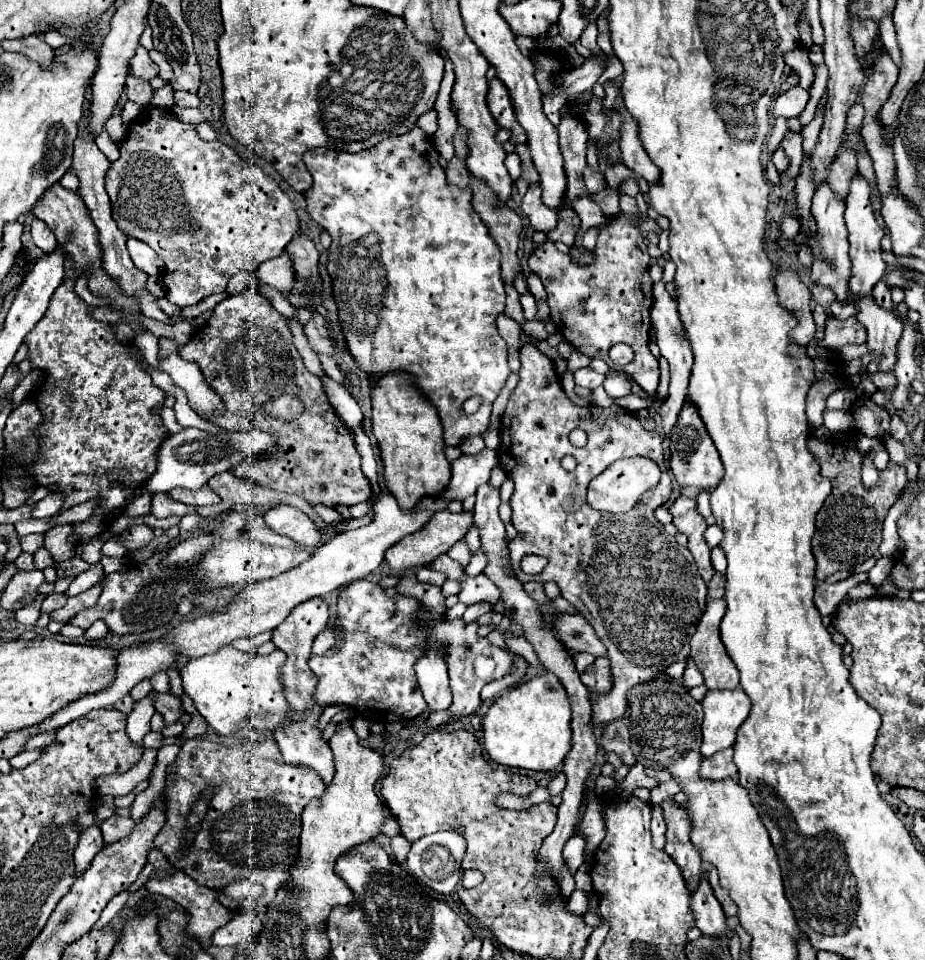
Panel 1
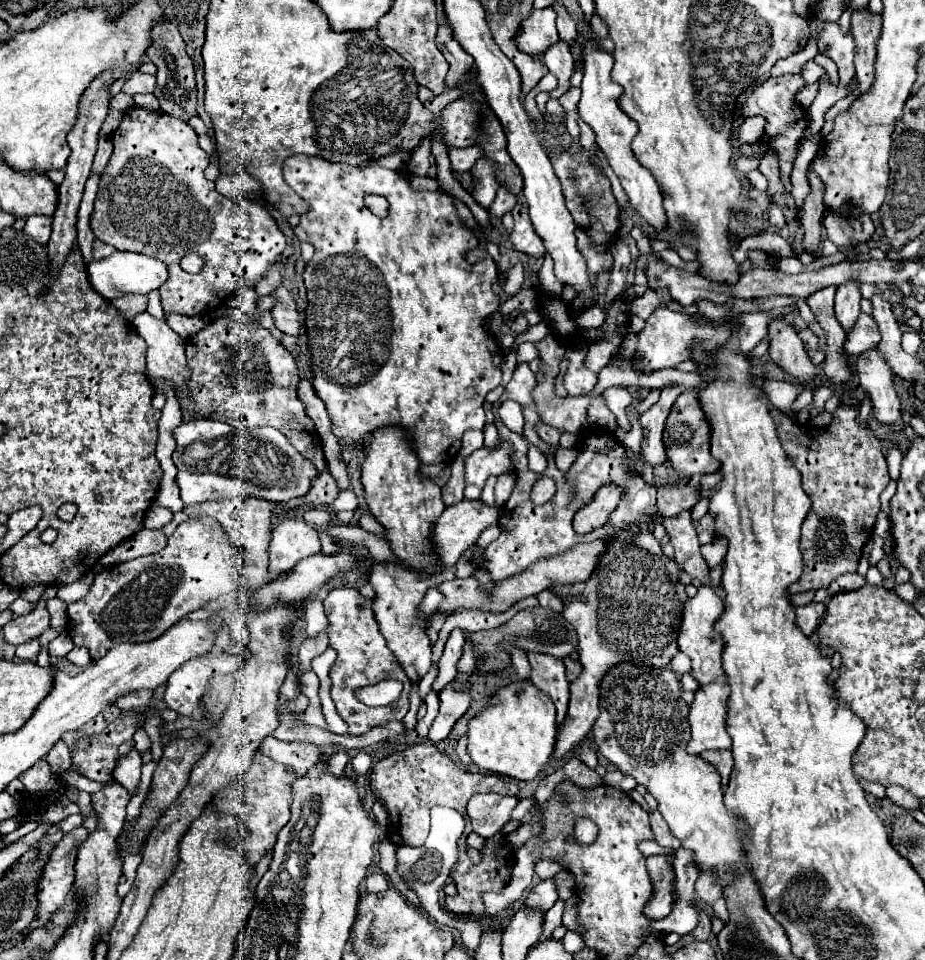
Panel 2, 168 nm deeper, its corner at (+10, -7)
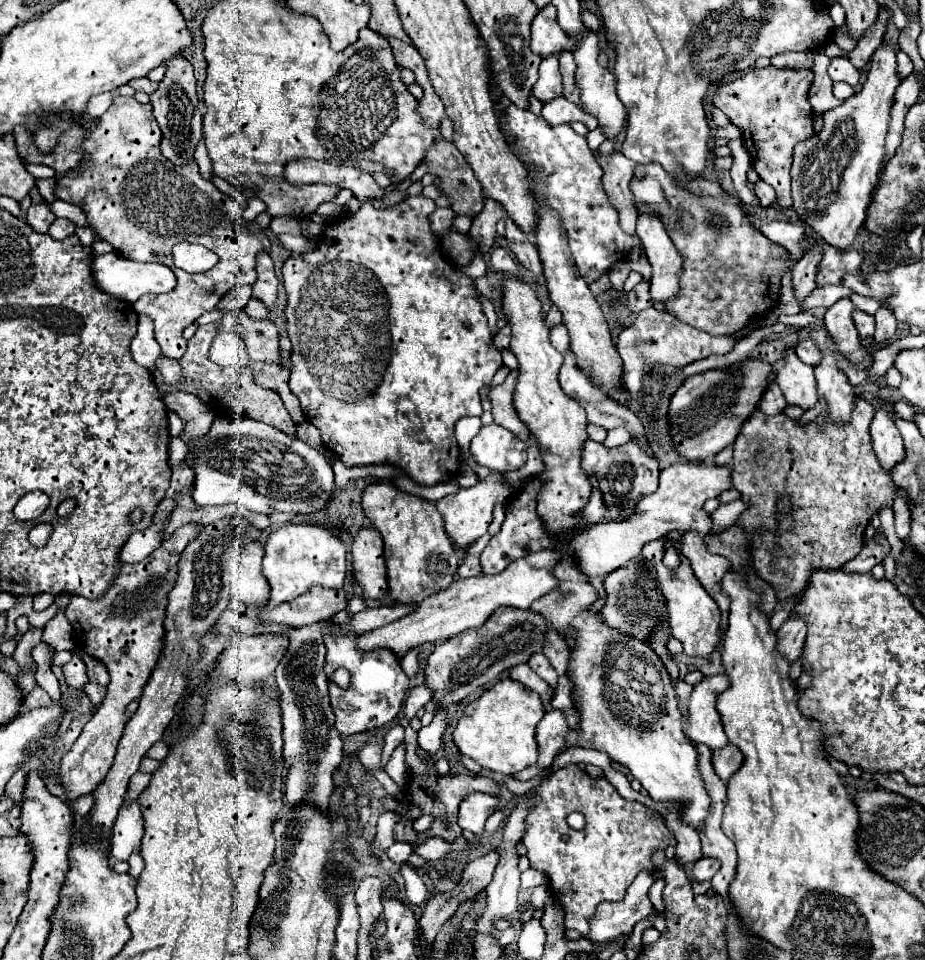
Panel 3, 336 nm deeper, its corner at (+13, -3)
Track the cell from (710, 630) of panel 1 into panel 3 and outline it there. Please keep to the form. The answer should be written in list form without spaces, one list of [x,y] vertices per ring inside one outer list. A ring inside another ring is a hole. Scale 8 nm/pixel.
[[[681,558],[681,566],[675,570],[675,576],[671,576],[671,570],[665,568],[665,564],[655,564],[657,578],[661,592],[667,600],[667,610],[669,610],[669,624],[671,624],[671,634],[683,644],[687,656],[701,656],[707,658],[711,652],[715,652],[723,640],[721,636],[721,612],[715,600],[707,594],[707,590],[699,584],[695,578],[689,562]]]

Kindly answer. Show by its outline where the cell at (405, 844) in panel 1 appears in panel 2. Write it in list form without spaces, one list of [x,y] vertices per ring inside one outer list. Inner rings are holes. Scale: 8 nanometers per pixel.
[[[374,872],[366,878],[364,886],[368,892],[384,892],[384,890],[388,890],[388,878],[382,872]]]

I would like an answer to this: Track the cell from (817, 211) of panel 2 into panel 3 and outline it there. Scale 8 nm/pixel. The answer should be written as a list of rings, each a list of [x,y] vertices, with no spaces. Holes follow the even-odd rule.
[[[813,244],[807,248],[803,258],[795,264],[793,288],[795,288],[795,296],[799,302],[817,286],[815,276],[817,276],[819,260],[821,260],[821,248],[819,248],[819,244]]]

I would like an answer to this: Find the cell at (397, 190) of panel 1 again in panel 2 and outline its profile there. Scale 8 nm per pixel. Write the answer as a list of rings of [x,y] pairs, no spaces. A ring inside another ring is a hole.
[[[296,154],[284,162],[284,180],[298,196],[302,196],[312,206],[312,210],[308,214],[300,216],[300,224],[294,228],[294,234],[298,236],[300,242],[310,242],[314,246],[314,256],[304,268],[304,284],[306,284],[306,294],[308,294],[308,306],[304,310],[304,314],[306,314],[304,324],[306,324],[306,336],[308,336],[308,350],[312,354],[312,378],[314,378],[312,386],[314,386],[316,396],[326,406],[328,418],[332,422],[332,434],[338,438],[338,444],[344,448],[344,446],[356,446],[356,444],[366,442],[374,430],[380,430],[384,426],[396,426],[396,428],[406,430],[406,436],[410,436],[412,448],[422,464],[450,464],[460,450],[462,434],[470,428],[476,428],[476,430],[484,428],[484,424],[486,424],[484,398],[502,380],[500,364],[502,364],[504,356],[500,352],[498,340],[486,328],[486,320],[500,306],[500,298],[492,290],[494,282],[498,280],[496,264],[492,264],[490,256],[478,260],[476,264],[470,264],[466,260],[466,254],[470,250],[478,248],[480,242],[460,222],[450,196],[444,196],[442,192],[416,192],[410,188],[406,174],[396,172],[396,170],[386,170],[386,168],[378,166],[376,160],[370,160],[366,164],[366,168],[360,170],[356,166],[328,162],[318,156]],[[368,194],[380,194],[388,200],[390,212],[386,218],[374,216],[364,206],[364,196],[368,196]]]

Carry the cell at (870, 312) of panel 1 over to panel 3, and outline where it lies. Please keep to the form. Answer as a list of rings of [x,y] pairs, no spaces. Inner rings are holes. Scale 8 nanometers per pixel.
[[[881,406],[875,410],[873,422],[871,422],[871,442],[873,450],[881,462],[881,466],[889,472],[897,462],[903,460],[905,448],[903,438],[899,436],[899,430],[893,422],[895,412],[887,406]]]

